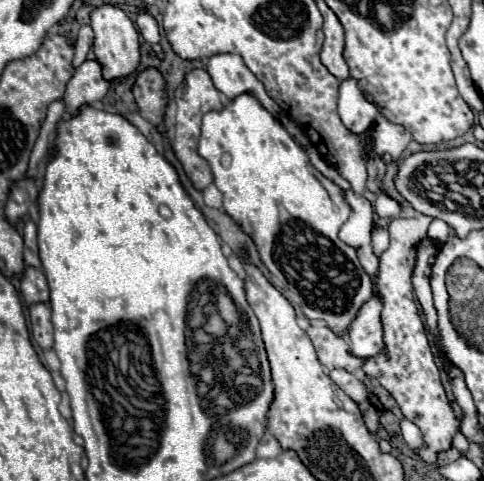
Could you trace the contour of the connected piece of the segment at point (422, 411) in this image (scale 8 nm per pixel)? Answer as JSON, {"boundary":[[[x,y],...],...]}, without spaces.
{"boundary":[[[418,215],[414,219],[394,219],[388,227],[390,247],[382,253],[378,269],[378,287],[384,297],[384,349],[376,357],[372,357],[362,369],[396,399],[402,415],[422,431],[424,447],[416,449],[416,455],[422,457],[426,463],[436,463],[438,453],[452,447],[452,439],[460,431],[460,419],[454,415],[454,409],[446,397],[446,389],[440,381],[440,369],[434,361],[434,353],[412,293],[416,249],[426,235],[430,223],[430,217]]]}

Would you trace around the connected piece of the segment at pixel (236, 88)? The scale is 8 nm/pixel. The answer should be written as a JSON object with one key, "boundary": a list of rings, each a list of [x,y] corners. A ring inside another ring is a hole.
{"boundary":[[[236,53],[214,55],[208,59],[206,71],[210,73],[210,77],[214,81],[214,87],[220,93],[224,93],[230,101],[236,99],[238,95],[250,93],[260,101],[260,105],[266,111],[270,111],[274,117],[278,117],[280,107],[268,97],[262,81],[244,65],[240,55],[236,55]]]}

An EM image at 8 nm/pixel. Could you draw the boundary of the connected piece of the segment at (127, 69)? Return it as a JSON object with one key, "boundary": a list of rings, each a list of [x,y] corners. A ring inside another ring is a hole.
{"boundary":[[[112,5],[92,9],[90,27],[96,33],[94,53],[96,53],[98,63],[102,65],[104,79],[112,83],[112,81],[124,81],[130,75],[134,75],[140,67],[140,33],[138,33],[136,25],[126,17],[126,13]]]}

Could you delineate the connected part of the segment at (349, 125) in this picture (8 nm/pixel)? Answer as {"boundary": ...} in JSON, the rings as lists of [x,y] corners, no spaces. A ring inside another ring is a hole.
{"boundary":[[[352,77],[340,83],[338,115],[340,115],[340,119],[348,131],[352,131],[354,135],[364,135],[364,139],[366,139],[364,153],[370,151],[368,131],[370,131],[370,127],[378,115],[378,107],[364,99],[362,89],[358,87],[358,83]]]}

